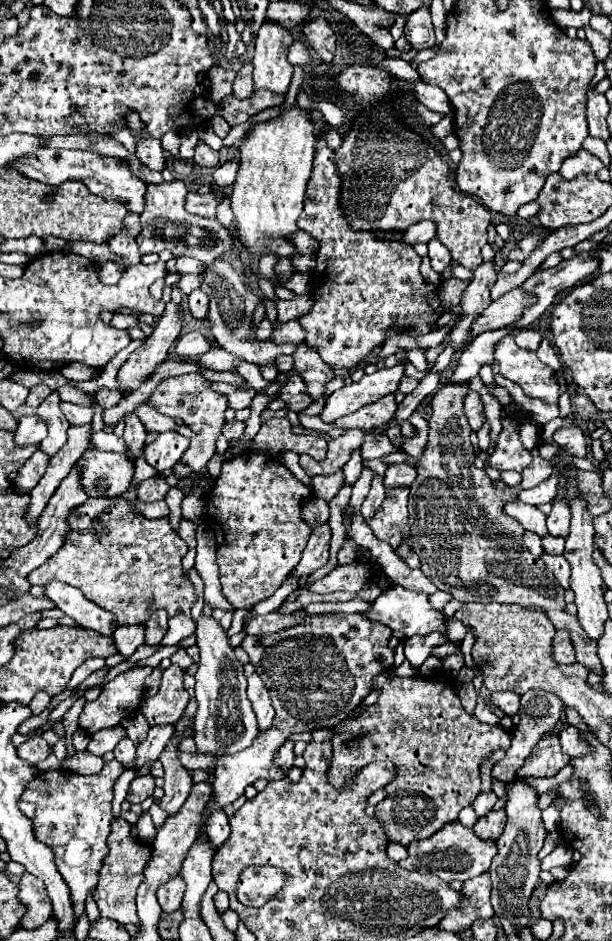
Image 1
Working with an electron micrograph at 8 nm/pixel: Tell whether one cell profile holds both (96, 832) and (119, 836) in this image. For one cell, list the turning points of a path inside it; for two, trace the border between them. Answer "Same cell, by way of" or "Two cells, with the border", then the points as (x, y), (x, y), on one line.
Two cells, with the border (93, 891), (96, 889), (99, 881), (101, 866), (109, 853), (107, 840), (111, 831), (111, 822), (115, 818)

